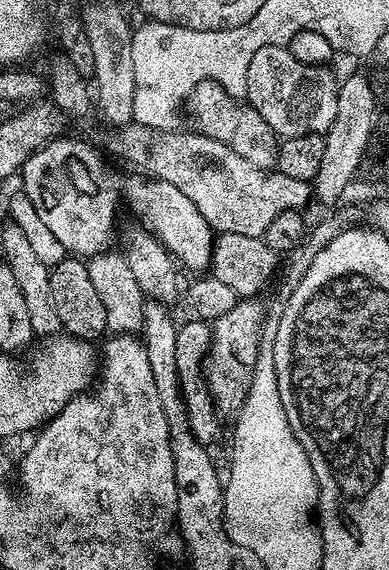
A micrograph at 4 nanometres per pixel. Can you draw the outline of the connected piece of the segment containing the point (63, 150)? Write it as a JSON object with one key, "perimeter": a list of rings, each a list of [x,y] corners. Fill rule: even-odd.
{"perimeter":[[[61,136],[48,142],[42,149],[35,150],[24,161],[22,175],[24,186],[22,192],[38,208],[38,216],[54,232],[58,244],[64,246],[65,251],[72,256],[91,256],[102,254],[109,249],[112,238],[112,225],[116,222],[116,182],[108,175],[100,154],[88,142],[79,142],[76,138]]]}

